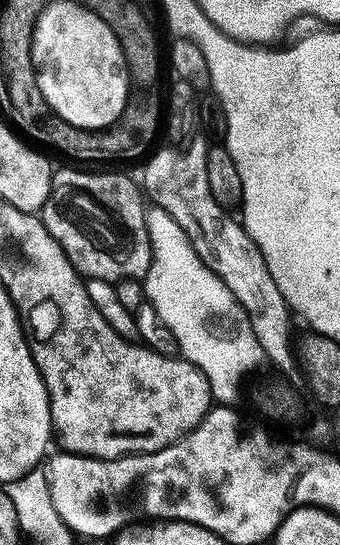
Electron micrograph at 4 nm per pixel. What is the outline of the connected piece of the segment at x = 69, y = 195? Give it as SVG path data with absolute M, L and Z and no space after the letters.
M67 165L54 172L51 177L49 197L45 201L41 218L45 229L57 241L75 270L87 279L104 279L116 284L121 279L142 280L151 264L151 242L145 225L145 195L140 184L127 175L111 169L80 169Z

